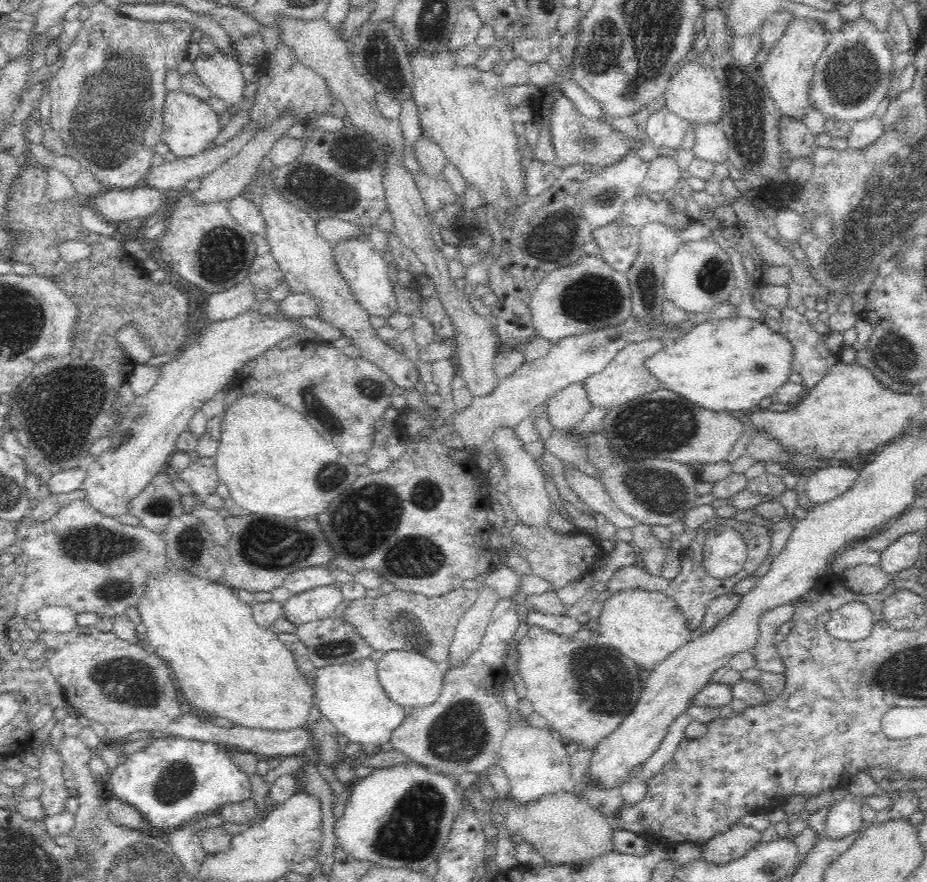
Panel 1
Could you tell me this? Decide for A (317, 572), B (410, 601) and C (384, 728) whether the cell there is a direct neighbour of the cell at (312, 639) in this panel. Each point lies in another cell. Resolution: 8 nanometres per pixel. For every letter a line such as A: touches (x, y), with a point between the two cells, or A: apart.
A: apart
B: touches (357, 633)
C: touches (342, 663)

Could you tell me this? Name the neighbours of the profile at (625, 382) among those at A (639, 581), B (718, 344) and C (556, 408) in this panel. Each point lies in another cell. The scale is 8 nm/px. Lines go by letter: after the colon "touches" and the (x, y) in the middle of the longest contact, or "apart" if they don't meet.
A: apart
B: touches (648, 371)
C: touches (586, 395)

